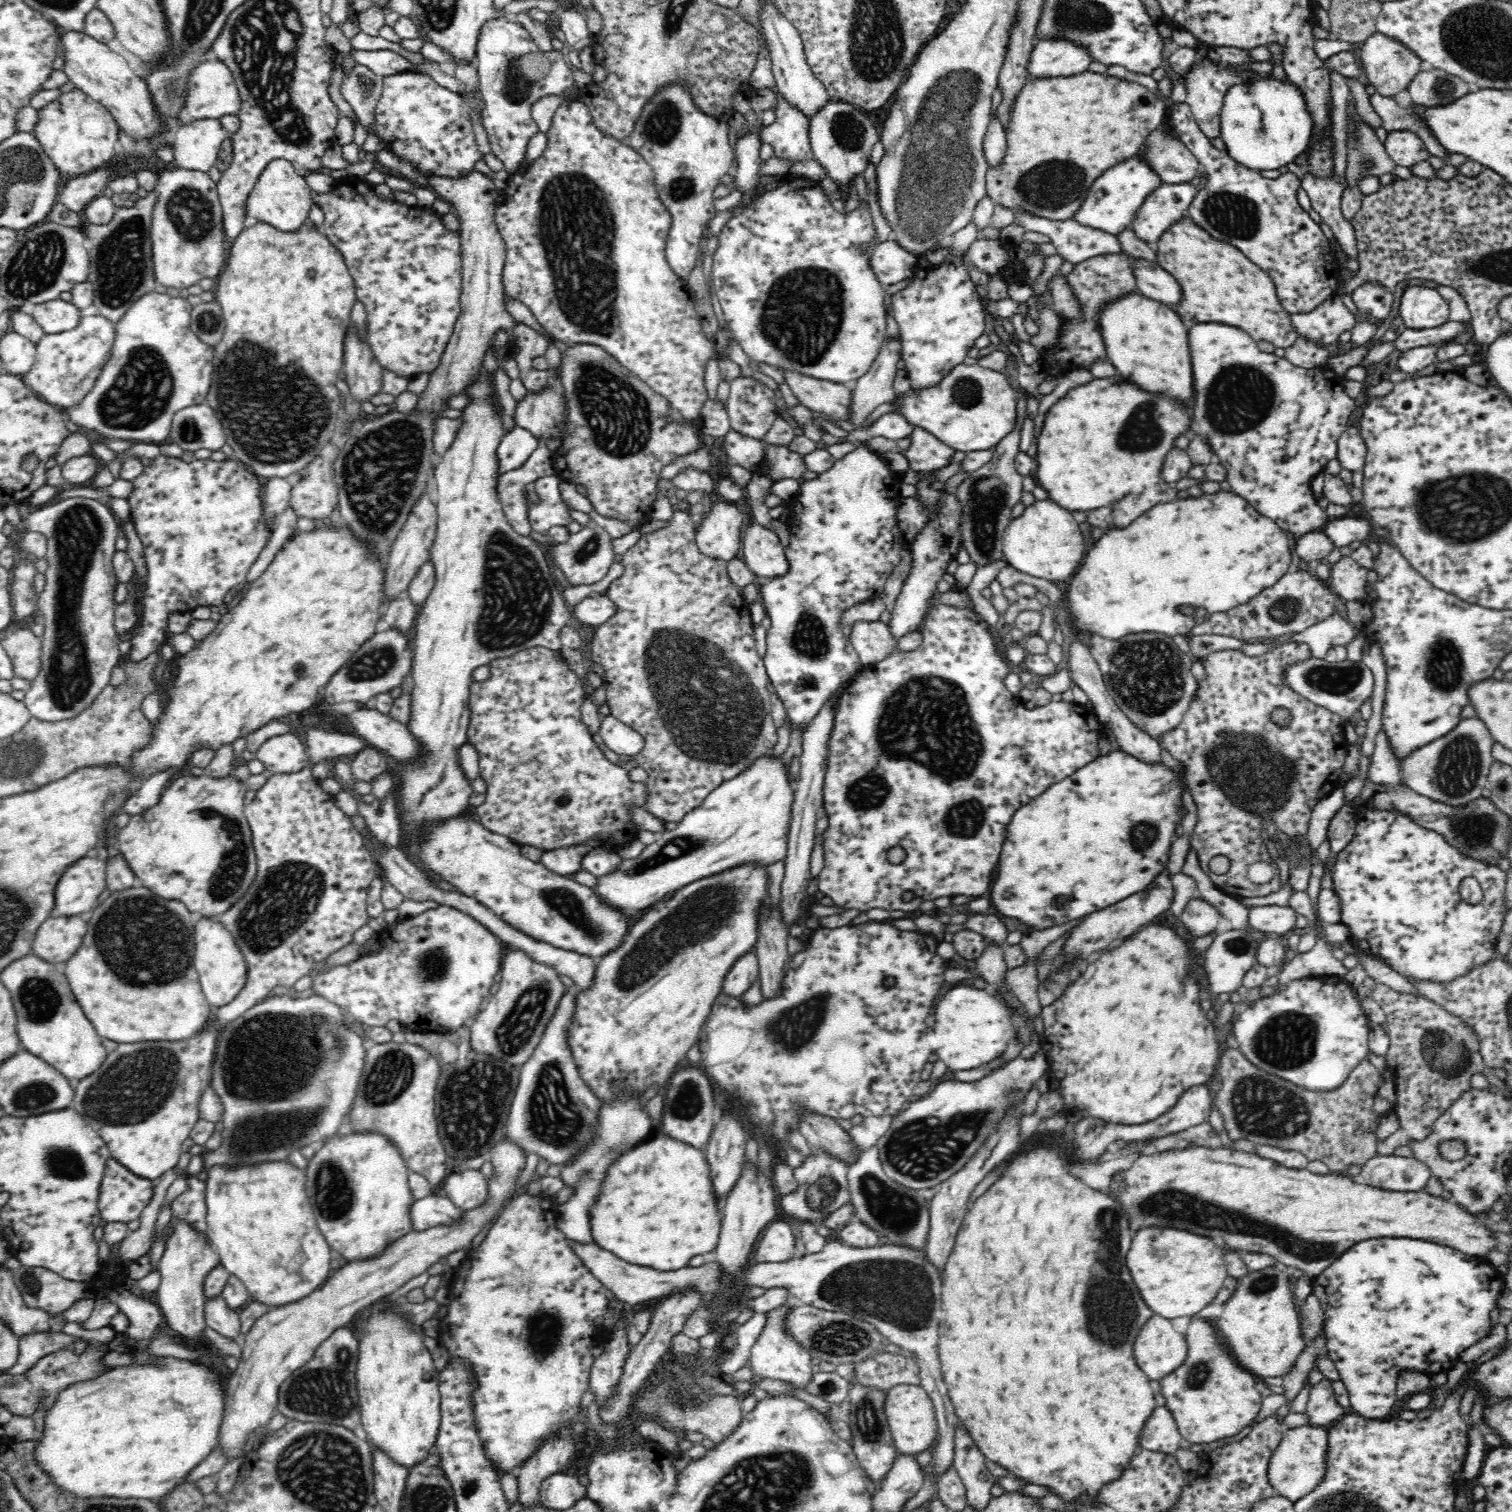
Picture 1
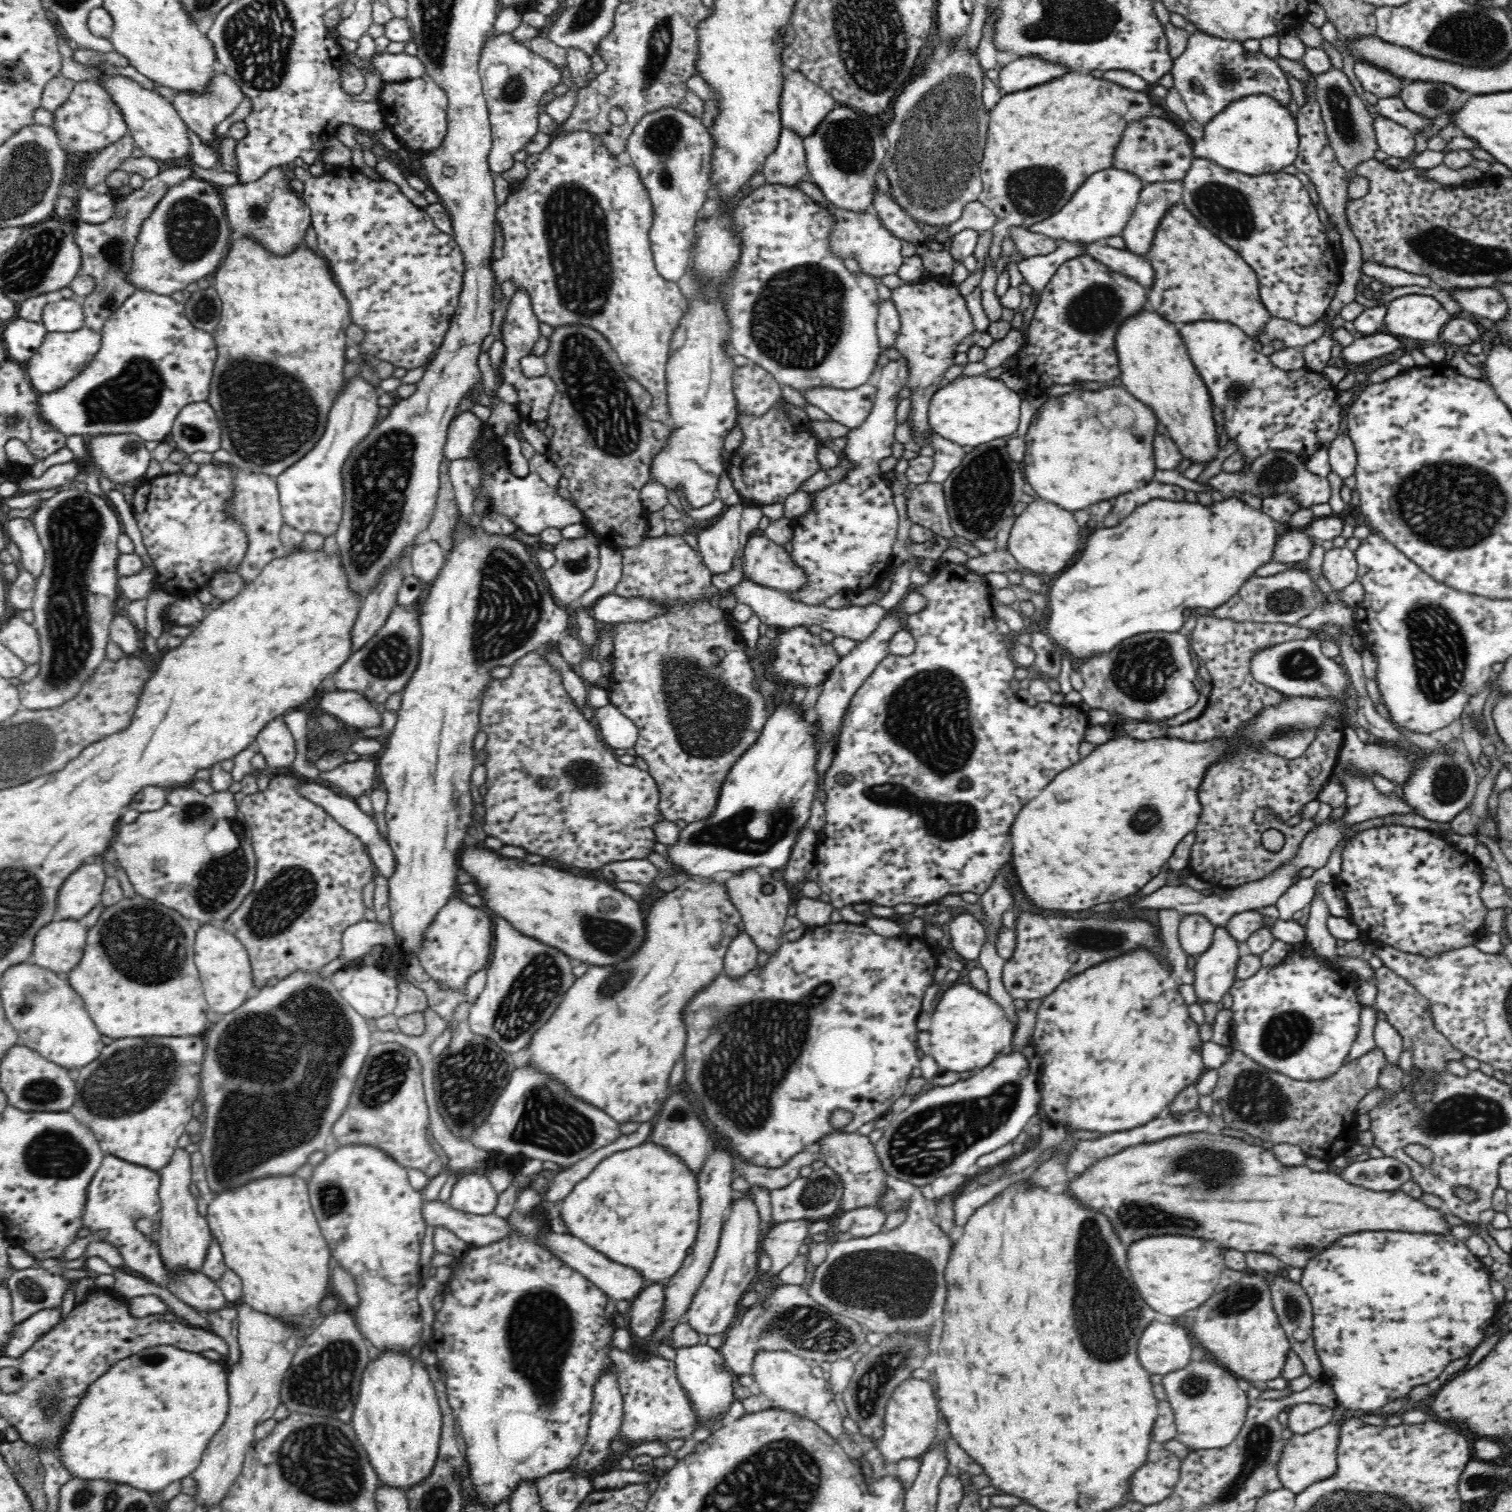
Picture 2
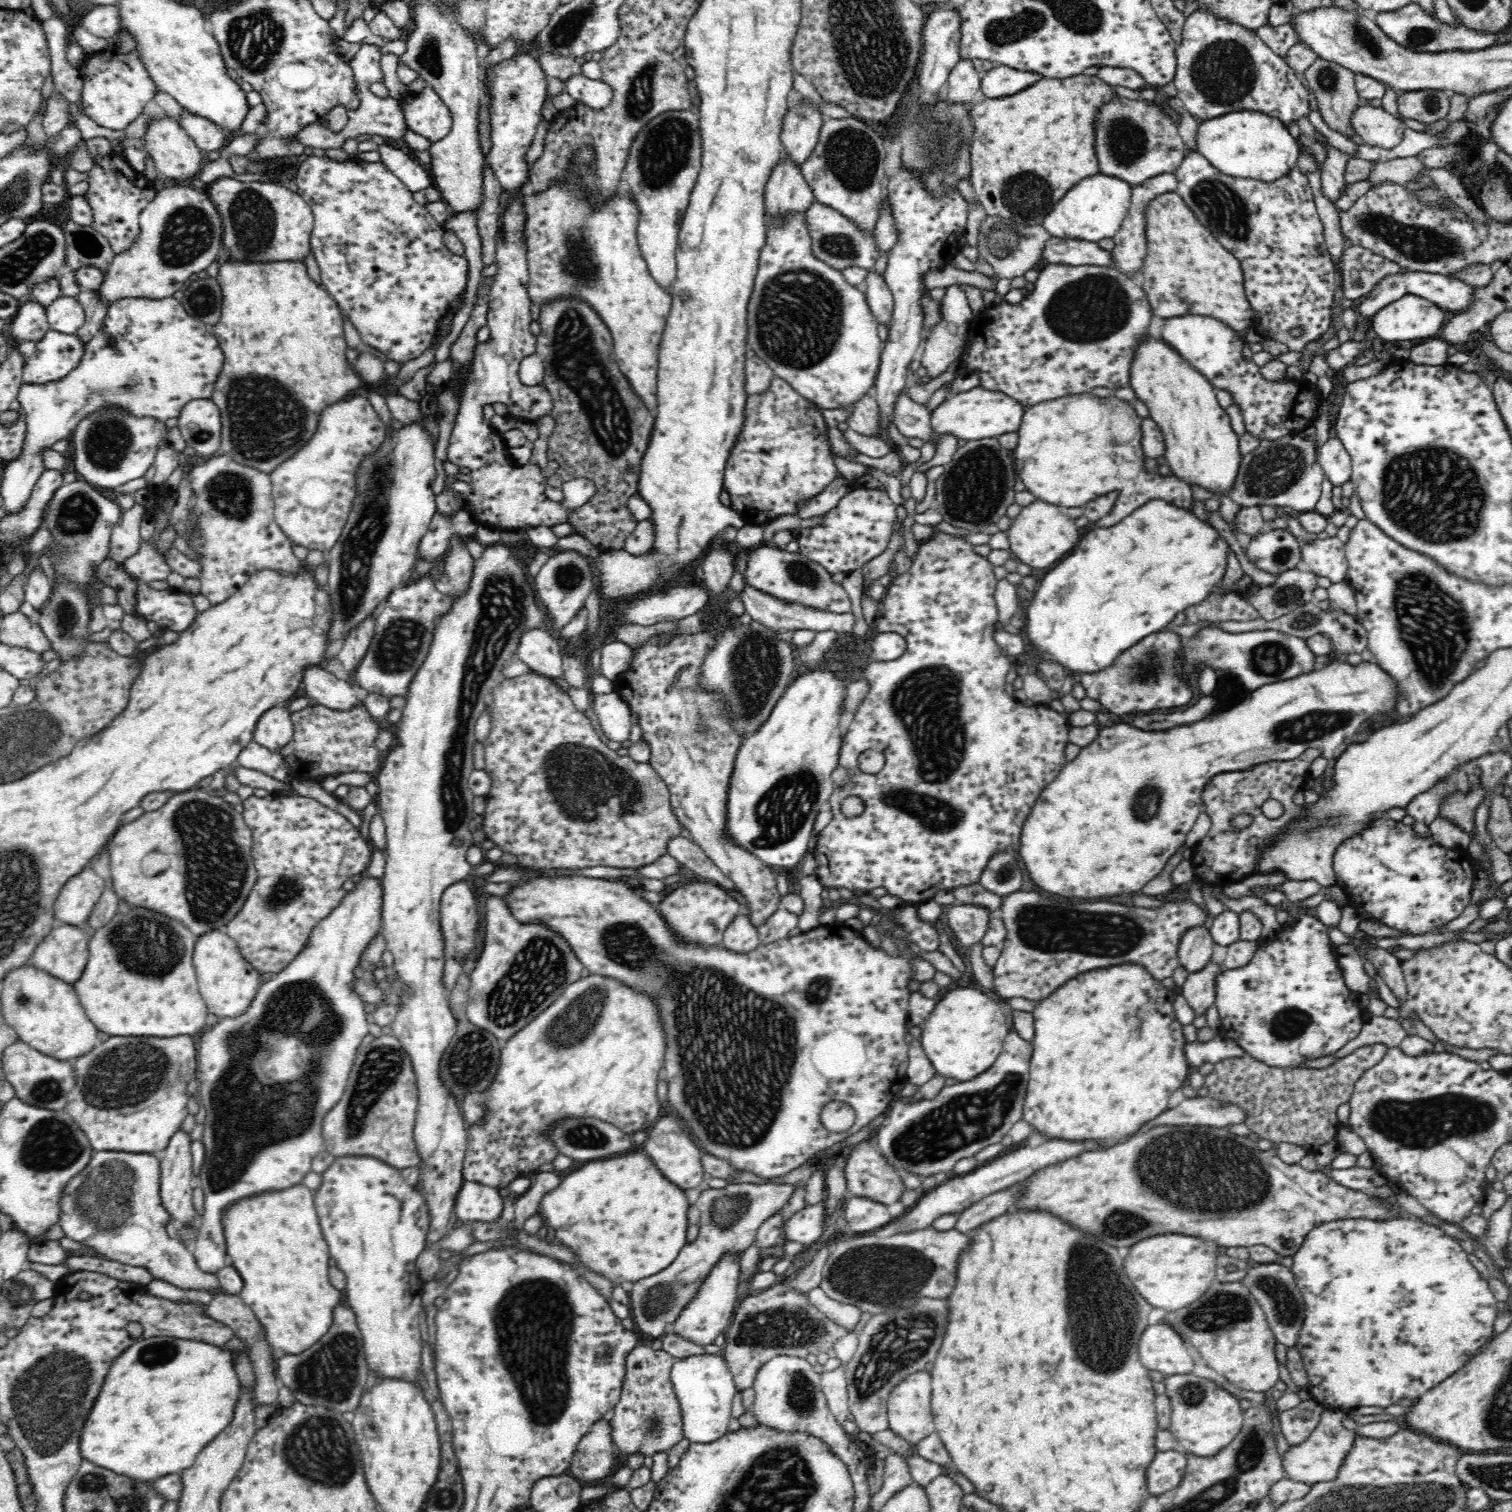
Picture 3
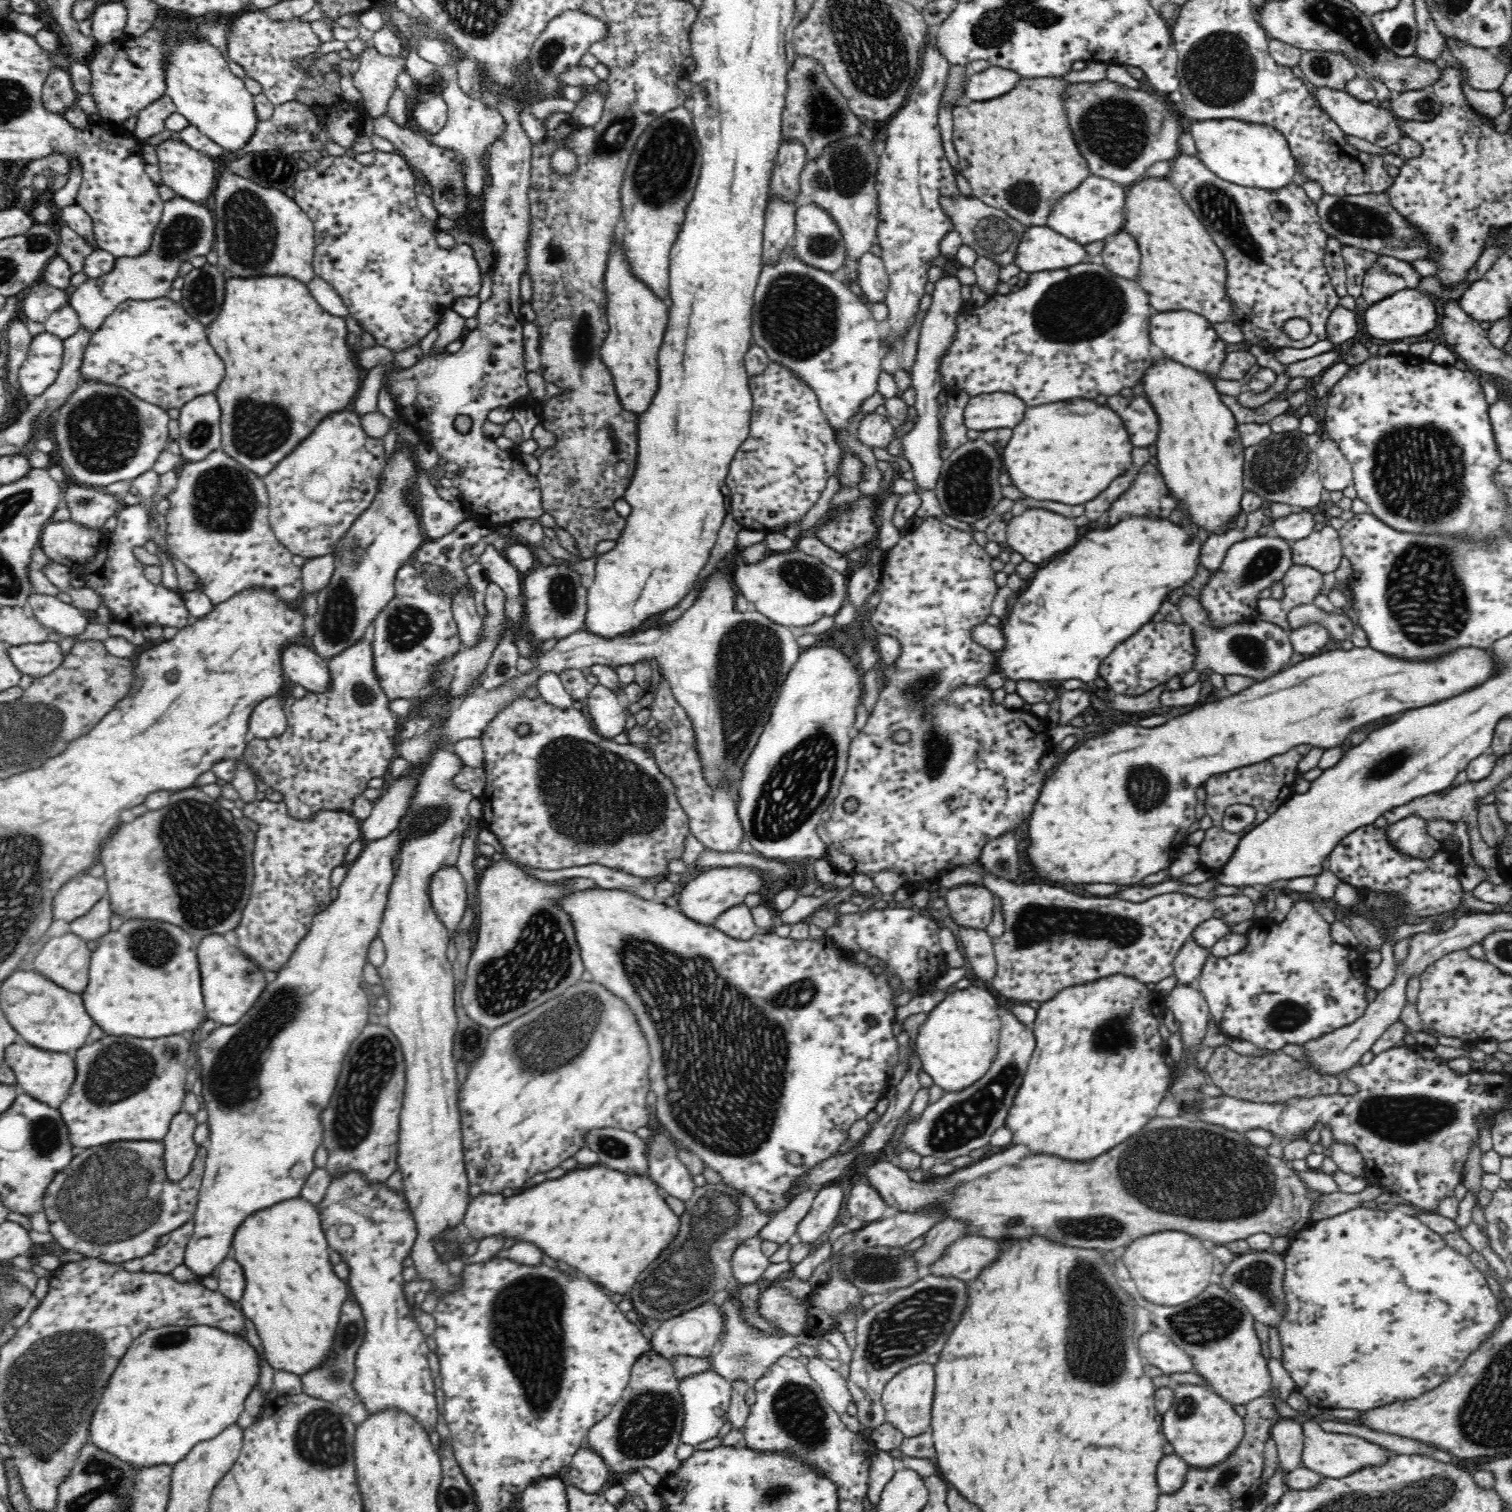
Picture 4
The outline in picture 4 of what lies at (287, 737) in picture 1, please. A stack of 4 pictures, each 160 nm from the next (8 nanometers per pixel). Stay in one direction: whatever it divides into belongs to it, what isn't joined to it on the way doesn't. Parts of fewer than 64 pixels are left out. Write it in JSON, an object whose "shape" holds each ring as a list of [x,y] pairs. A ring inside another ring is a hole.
{"shape":[[[278,698],[264,699],[254,707],[249,720],[250,737],[268,740],[284,734],[286,729],[287,718]]]}

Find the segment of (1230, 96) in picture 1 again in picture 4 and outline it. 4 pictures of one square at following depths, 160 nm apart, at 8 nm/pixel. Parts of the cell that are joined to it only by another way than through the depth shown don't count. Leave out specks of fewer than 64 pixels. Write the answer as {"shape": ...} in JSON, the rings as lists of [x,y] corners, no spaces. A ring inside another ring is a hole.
{"shape":[[[1237,118],[1196,121],[1190,130],[1198,149],[1198,158],[1216,176],[1240,186],[1276,190],[1290,184],[1297,161],[1286,137],[1269,124],[1246,122]]]}

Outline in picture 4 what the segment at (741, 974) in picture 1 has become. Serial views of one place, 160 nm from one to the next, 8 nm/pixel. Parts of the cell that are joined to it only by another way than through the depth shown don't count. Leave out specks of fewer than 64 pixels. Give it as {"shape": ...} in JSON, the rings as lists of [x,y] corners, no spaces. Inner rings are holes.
{"shape":[[[744,902],[722,913],[715,920],[714,926],[730,938],[742,939],[742,941],[749,941],[757,932],[760,932],[750,908]]]}

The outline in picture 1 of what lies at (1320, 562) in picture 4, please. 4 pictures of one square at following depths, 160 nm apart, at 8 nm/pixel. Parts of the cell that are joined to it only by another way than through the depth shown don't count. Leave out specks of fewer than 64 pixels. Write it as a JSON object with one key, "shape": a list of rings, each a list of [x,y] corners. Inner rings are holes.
{"shape":[[[1342,557],[1334,566],[1328,580],[1330,586],[1339,596],[1348,602],[1369,605],[1367,574],[1369,570],[1362,568],[1351,557]]]}

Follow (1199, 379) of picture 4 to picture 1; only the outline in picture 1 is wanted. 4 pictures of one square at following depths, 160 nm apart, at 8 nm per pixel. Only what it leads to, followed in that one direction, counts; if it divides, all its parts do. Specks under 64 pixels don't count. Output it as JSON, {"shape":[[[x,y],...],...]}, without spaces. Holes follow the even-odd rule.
{"shape":[[[1136,291],[1104,304],[1097,320],[1107,358],[1117,369],[1117,376],[1137,384],[1142,390],[1163,392],[1191,406],[1194,379],[1189,330],[1184,327],[1182,318],[1174,308]]]}

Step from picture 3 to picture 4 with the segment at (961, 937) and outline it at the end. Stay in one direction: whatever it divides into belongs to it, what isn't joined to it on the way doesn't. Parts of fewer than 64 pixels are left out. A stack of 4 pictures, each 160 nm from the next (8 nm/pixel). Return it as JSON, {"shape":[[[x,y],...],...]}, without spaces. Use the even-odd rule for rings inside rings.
{"shape":[[[961,885],[949,890],[943,904],[958,926],[982,930],[992,920],[994,898],[985,886]]]}

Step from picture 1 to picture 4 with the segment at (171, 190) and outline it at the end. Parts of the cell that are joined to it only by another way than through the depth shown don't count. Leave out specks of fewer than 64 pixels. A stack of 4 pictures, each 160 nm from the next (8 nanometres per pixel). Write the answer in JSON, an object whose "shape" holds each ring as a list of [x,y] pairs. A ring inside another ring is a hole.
{"shape":[[[180,196],[164,201],[150,248],[138,256],[116,257],[111,271],[95,279],[87,278],[72,293],[70,304],[78,312],[81,326],[94,333],[122,302],[166,297],[173,289],[174,280],[180,277],[178,271],[181,264],[190,262],[195,256],[206,257],[214,250],[214,243],[215,219],[208,207],[202,202],[192,202]]]}

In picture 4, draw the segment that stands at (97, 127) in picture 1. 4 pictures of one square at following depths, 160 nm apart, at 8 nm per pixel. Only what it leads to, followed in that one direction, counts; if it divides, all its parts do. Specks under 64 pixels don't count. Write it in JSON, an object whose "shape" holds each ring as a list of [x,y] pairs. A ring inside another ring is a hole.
{"shape":[[[150,29],[142,34],[142,38],[121,37],[100,44],[98,54],[86,65],[92,77],[89,94],[104,124],[121,125],[165,95],[164,46],[162,33]]]}

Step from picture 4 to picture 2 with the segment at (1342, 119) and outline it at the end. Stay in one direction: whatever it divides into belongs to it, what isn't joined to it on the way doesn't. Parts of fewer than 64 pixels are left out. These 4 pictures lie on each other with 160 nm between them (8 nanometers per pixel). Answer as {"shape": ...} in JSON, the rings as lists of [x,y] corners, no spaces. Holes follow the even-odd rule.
{"shape":[[[1379,115],[1373,120],[1379,148],[1390,157],[1406,159],[1415,151],[1414,135],[1404,126]]]}

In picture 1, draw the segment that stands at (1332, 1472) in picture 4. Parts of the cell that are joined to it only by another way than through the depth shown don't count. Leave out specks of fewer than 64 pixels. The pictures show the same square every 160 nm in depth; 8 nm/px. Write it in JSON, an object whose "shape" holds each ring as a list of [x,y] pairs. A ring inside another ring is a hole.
{"shape":[[[1312,1424],[1288,1428],[1282,1434],[1282,1440],[1272,1453],[1267,1476],[1270,1485],[1279,1496],[1295,1503],[1310,1492],[1316,1490],[1326,1473],[1326,1448],[1328,1448],[1327,1427],[1316,1427]]]}

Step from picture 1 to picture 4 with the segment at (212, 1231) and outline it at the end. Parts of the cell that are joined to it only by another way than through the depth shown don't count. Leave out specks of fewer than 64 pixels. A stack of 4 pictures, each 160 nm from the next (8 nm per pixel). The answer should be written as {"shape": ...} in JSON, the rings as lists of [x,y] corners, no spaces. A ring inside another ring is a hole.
{"shape":[[[300,1195],[252,1212],[242,1220],[242,1224],[238,1224],[231,1249],[234,1250],[234,1259],[242,1267],[246,1281],[240,1300],[241,1310],[245,1318],[254,1323],[270,1366],[298,1375],[322,1364],[332,1352],[330,1348],[342,1305],[348,1298],[348,1288],[334,1274],[330,1247],[322,1232],[317,1205]]]}

